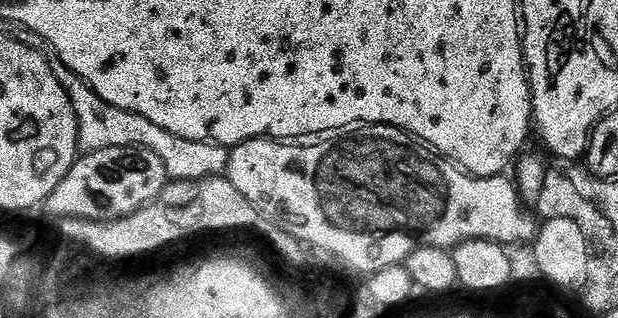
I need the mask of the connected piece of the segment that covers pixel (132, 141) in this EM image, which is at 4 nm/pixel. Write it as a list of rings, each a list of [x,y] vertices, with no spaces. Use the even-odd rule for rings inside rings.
[[[57,58],[50,60],[52,74],[64,86],[68,98],[72,102],[72,110],[76,110],[78,119],[78,146],[83,153],[99,152],[109,148],[147,148],[164,162],[164,170],[171,181],[176,180],[212,180],[225,173],[230,161],[230,148],[220,144],[196,142],[188,138],[180,138],[176,134],[168,134],[156,122],[148,122],[140,114],[132,114],[128,110],[120,110],[104,98],[100,98],[85,84],[76,73],[68,70],[64,62]]]

